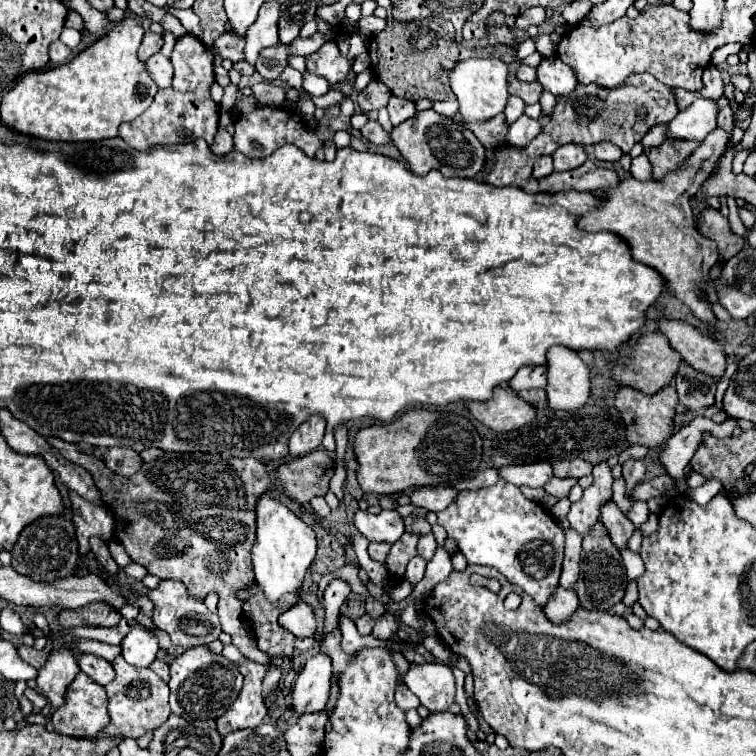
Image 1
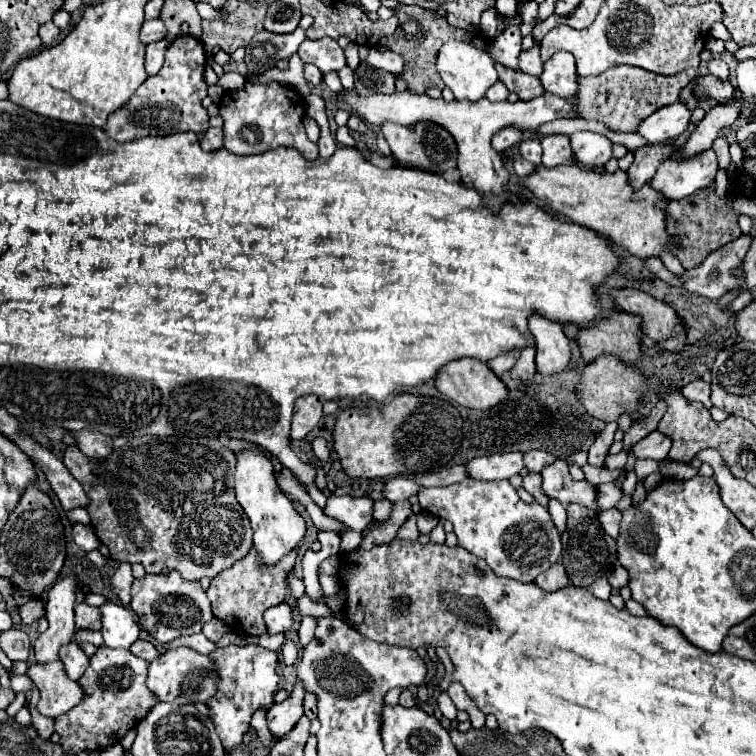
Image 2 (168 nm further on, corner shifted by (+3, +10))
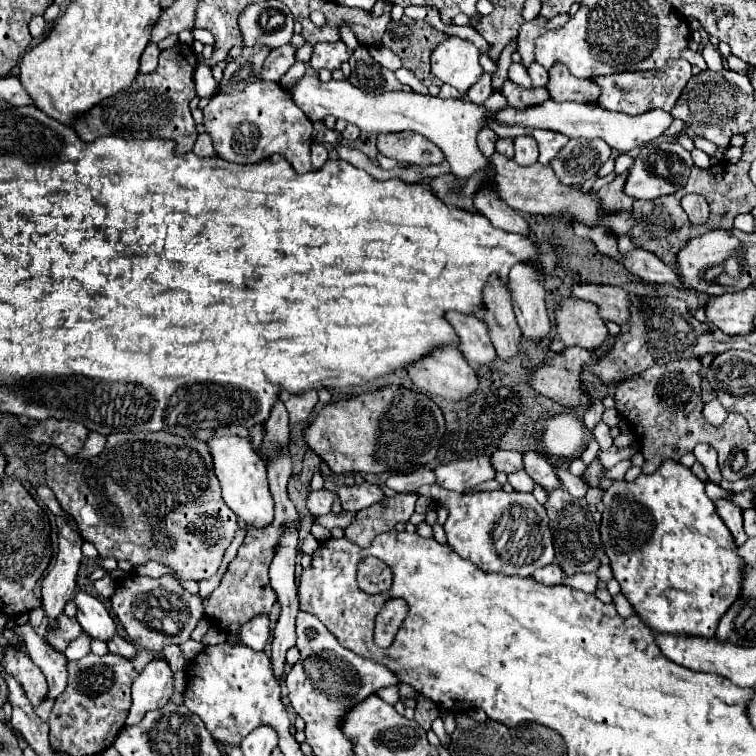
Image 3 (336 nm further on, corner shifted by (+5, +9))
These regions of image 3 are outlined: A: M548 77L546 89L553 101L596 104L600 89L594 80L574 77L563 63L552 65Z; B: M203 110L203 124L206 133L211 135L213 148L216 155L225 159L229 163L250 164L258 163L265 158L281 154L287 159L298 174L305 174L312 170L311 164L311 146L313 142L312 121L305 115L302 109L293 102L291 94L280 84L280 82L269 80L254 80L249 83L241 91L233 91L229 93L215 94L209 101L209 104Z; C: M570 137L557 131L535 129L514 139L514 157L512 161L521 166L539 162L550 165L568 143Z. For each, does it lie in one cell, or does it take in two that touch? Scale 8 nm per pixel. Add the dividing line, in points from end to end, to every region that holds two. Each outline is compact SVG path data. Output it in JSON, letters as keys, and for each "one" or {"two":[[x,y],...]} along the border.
{"A":"one","B":"one","C":{"two":[[530,132],[538,148],[538,161]]}}

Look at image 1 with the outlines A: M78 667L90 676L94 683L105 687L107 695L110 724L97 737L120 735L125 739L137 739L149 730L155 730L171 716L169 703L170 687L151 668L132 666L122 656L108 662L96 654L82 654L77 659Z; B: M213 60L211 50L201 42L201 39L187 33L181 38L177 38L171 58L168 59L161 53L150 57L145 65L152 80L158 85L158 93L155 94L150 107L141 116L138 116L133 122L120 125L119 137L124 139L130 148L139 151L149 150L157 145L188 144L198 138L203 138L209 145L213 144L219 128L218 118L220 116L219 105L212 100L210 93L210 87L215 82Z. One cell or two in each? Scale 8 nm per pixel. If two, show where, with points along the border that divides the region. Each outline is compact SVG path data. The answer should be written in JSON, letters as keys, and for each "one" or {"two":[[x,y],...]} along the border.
{"A":{"two":[[112,662],[114,677],[105,687]]},"B":{"two":[[169,58],[173,70],[172,81],[167,87],[159,89]]}}

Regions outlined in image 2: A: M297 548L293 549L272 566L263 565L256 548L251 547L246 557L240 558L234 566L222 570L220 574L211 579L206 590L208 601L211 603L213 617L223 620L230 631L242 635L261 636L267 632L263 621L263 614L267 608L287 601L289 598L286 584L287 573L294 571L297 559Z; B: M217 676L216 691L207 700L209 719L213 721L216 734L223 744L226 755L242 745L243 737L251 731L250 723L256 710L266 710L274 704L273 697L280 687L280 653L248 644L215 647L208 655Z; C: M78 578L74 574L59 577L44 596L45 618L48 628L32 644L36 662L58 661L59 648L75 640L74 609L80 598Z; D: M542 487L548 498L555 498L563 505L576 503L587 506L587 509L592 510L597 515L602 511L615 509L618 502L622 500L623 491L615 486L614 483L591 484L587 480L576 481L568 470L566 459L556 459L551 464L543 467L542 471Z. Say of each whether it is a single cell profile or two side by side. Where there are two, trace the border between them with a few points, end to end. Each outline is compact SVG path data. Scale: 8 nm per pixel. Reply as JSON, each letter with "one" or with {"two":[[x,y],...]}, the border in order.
{"A":"one","B":"one","C":"one","D":{"two":[[595,485],[595,502],[601,511]]}}

